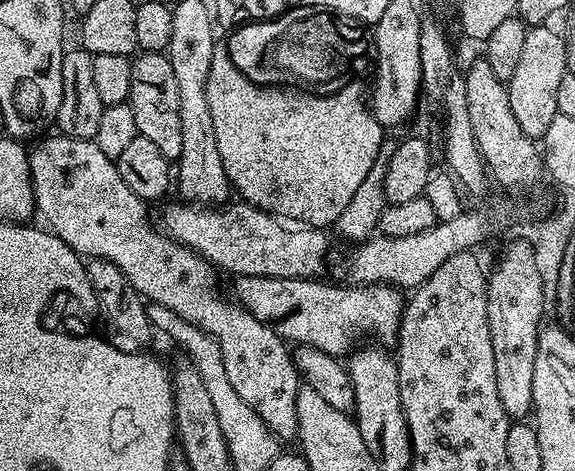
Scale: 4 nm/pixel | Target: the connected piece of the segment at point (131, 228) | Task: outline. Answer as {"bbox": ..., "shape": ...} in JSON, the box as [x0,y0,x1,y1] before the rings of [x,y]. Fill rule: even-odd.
{"bbox":[28,132,302,440],"shape":[[[59,132],[53,133],[53,138],[44,136],[35,143],[36,147],[31,147],[28,155],[28,163],[30,164],[30,172],[32,173],[32,187],[34,188],[34,196],[36,197],[36,208],[39,217],[44,217],[47,229],[53,234],[57,234],[64,243],[76,254],[83,256],[85,259],[90,258],[105,258],[110,260],[110,264],[118,264],[118,268],[122,268],[122,273],[126,275],[126,280],[130,280],[130,284],[134,284],[134,288],[140,294],[141,298],[147,300],[155,306],[170,308],[172,312],[178,312],[178,316],[182,316],[182,320],[186,320],[190,324],[194,324],[198,328],[202,328],[210,336],[214,336],[214,340],[218,340],[218,348],[222,348],[222,364],[226,364],[226,376],[230,380],[230,384],[234,387],[234,392],[238,392],[238,396],[242,396],[242,400],[246,400],[246,404],[250,404],[250,408],[254,408],[254,412],[258,412],[258,416],[262,416],[262,420],[270,432],[275,434],[277,439],[285,440],[284,438],[295,439],[298,432],[298,392],[302,385],[302,379],[295,364],[292,363],[292,350],[289,343],[285,342],[267,322],[258,320],[252,315],[249,310],[241,306],[239,302],[231,297],[223,298],[220,295],[220,286],[216,283],[218,271],[211,262],[198,252],[194,252],[190,247],[184,246],[180,242],[176,242],[173,238],[168,237],[163,229],[157,228],[148,219],[148,210],[145,199],[140,198],[130,188],[130,184],[126,184],[126,180],[122,180],[122,172],[118,172],[114,159],[106,156],[106,152],[102,152],[102,148],[98,148],[98,144],[91,138],[72,138],[68,134]]]}

